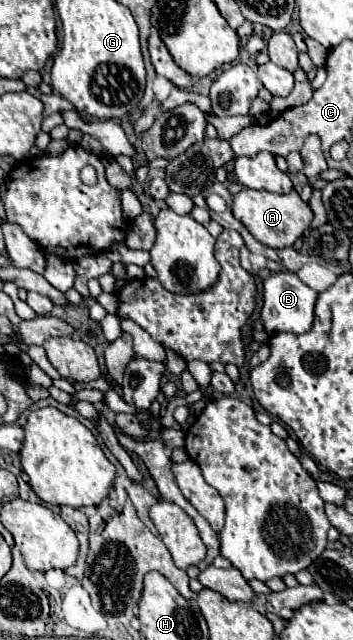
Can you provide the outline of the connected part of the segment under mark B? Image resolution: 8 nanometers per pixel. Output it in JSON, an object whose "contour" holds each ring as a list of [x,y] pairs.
{"contour":[[[281,271],[273,273],[265,279],[263,283],[265,293],[263,293],[263,309],[261,309],[261,319],[265,323],[267,335],[277,335],[277,333],[307,333],[313,327],[313,307],[317,301],[317,291],[307,287],[295,273]]]}

